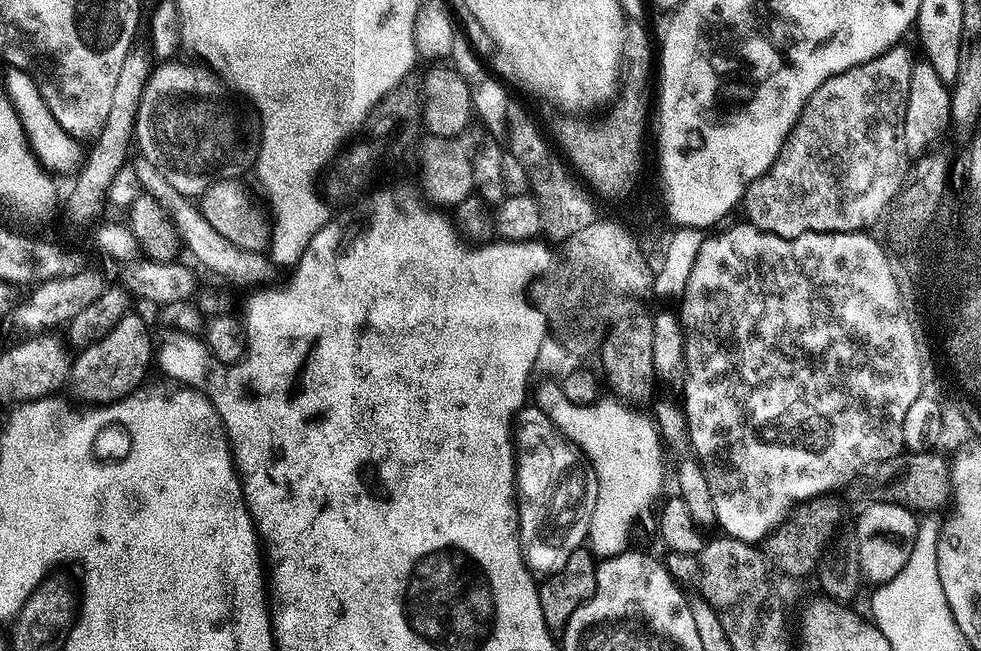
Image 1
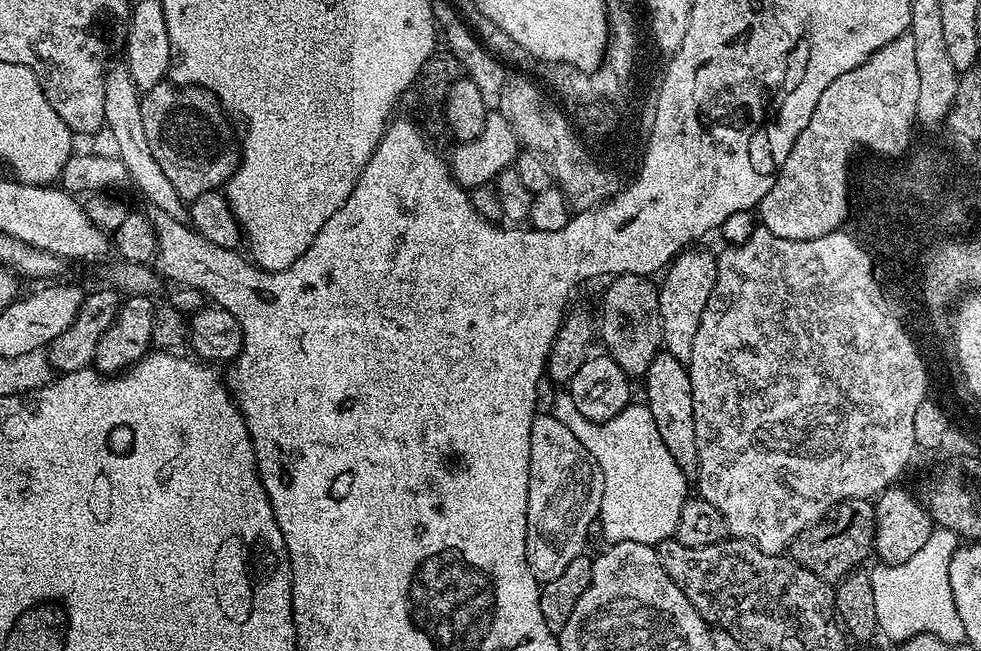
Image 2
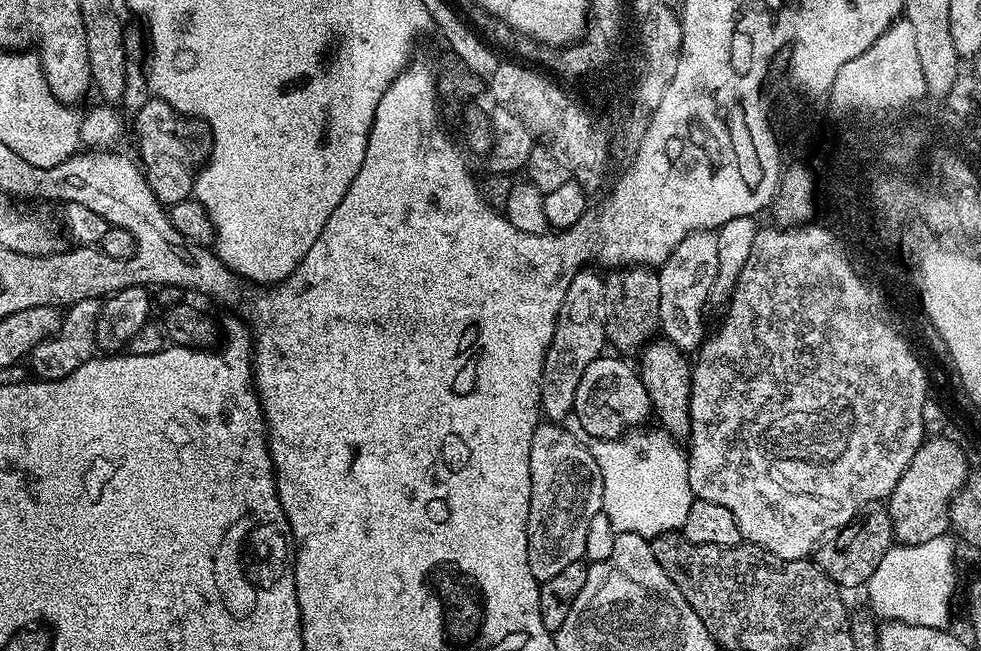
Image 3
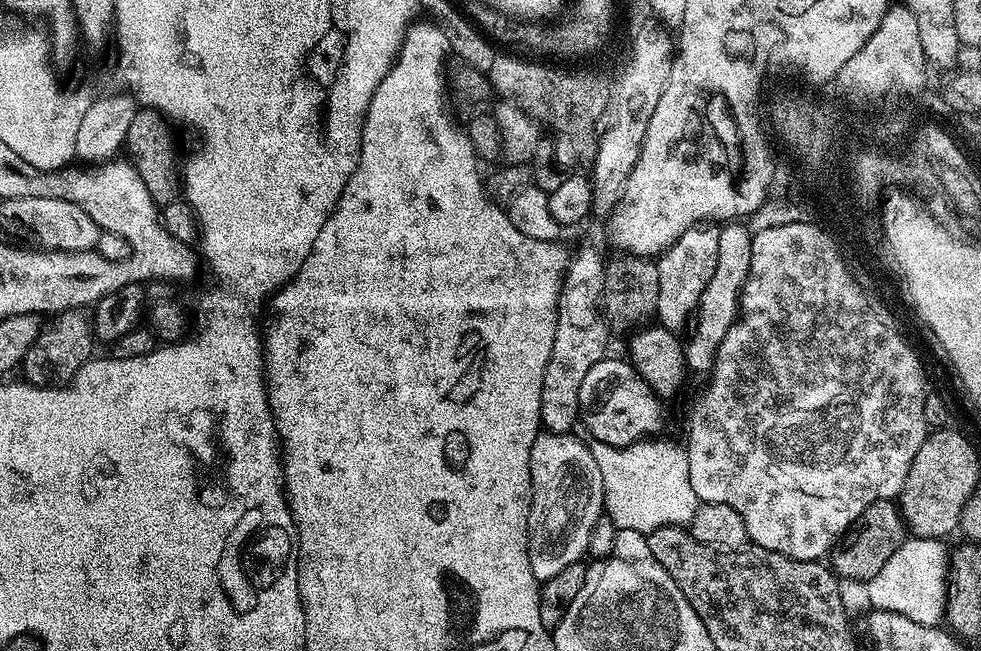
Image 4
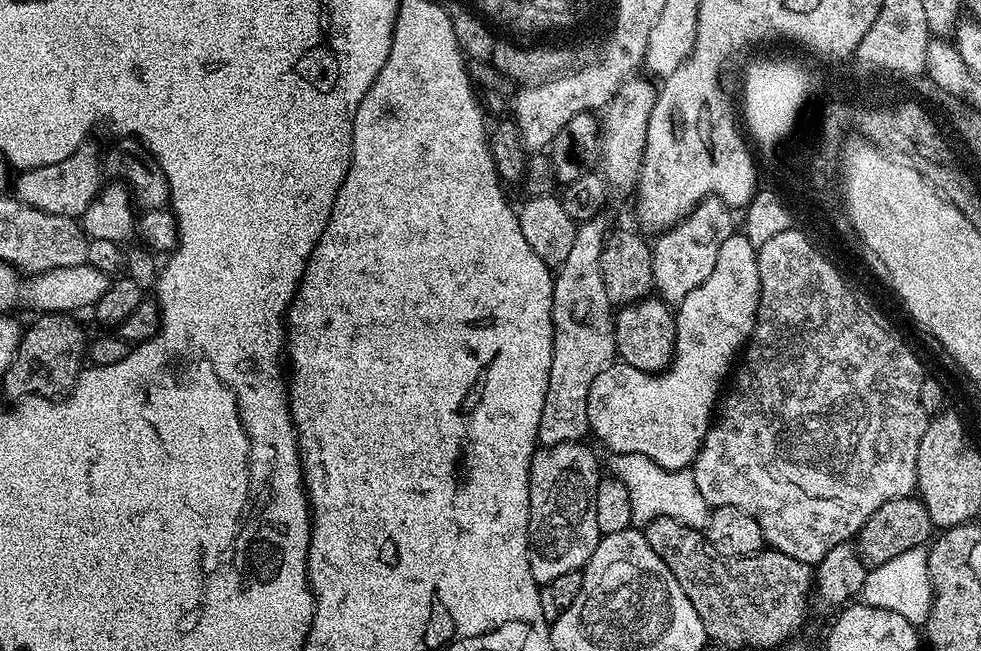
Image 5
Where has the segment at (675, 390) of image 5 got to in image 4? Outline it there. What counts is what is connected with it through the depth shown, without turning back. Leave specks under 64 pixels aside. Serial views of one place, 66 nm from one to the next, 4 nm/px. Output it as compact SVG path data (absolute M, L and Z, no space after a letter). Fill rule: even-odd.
M728 222L720 228L718 266L714 266L714 278L710 278L706 290L700 296L700 306L694 313L696 337L693 338L692 345L689 343L686 348L686 356L691 367L693 364L696 368L706 367L705 369L707 369L713 363L720 343L724 341L738 319L740 296L750 274L752 237L753 233L740 222ZM605 358L590 366L582 390L578 390L579 423L592 440L601 440L610 446L625 448L660 434L664 428L664 408L661 397L653 392L627 359Z

